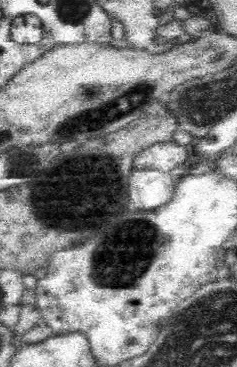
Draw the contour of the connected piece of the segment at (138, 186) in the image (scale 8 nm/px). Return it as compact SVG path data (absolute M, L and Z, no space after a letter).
M152 170L132 171L128 197L135 211L154 211L170 201L176 180L170 172Z

